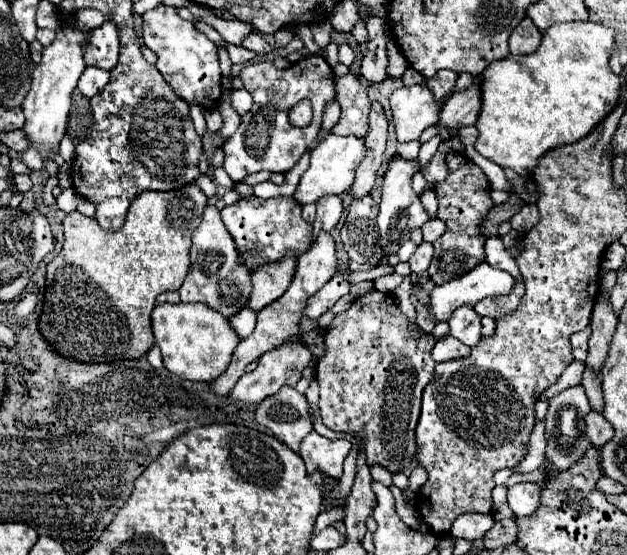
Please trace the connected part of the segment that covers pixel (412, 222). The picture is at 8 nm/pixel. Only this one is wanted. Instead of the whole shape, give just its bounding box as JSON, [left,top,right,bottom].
[377,155,429,249]

